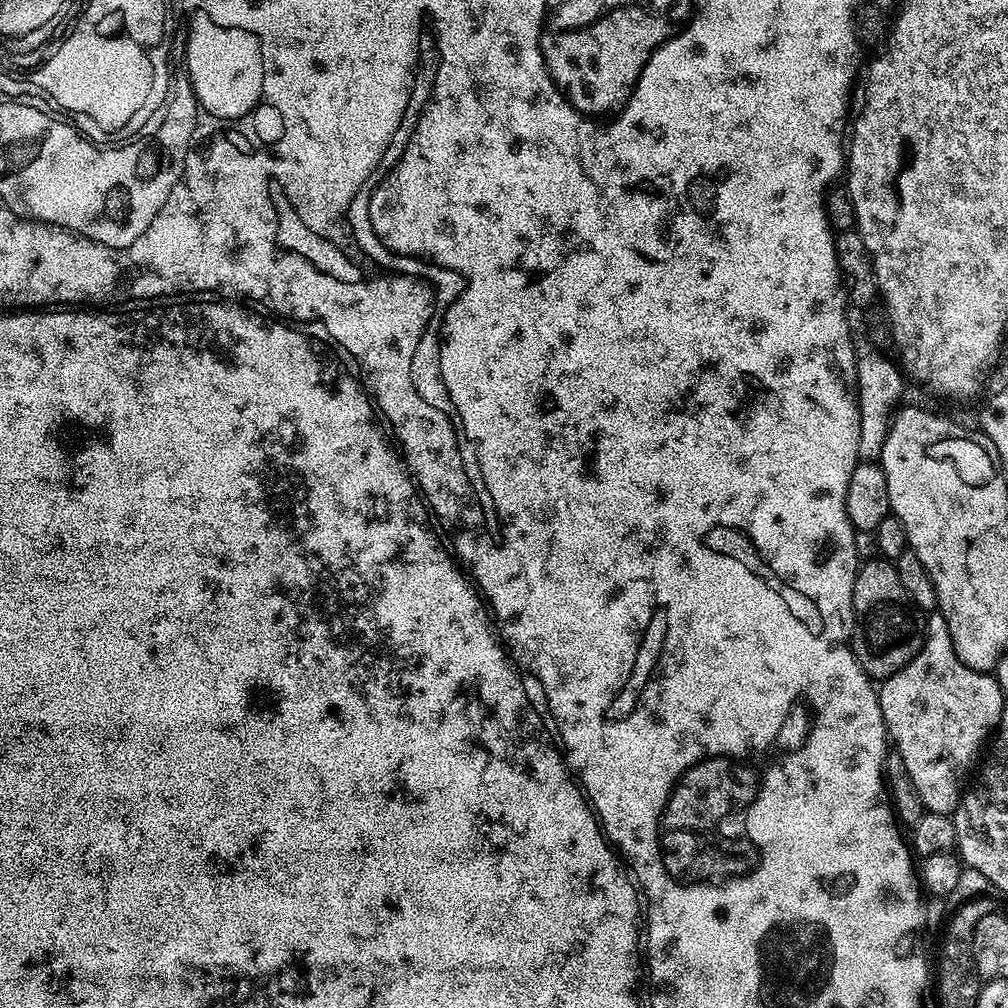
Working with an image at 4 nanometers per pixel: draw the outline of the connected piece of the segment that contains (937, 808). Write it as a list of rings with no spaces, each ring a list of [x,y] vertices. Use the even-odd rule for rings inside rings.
[[[939,614],[932,615],[926,620],[924,644],[920,653],[909,664],[902,666],[902,670],[883,681],[879,685],[878,695],[887,735],[895,751],[902,754],[902,762],[906,762],[906,770],[925,809],[938,814],[952,814],[965,791],[968,771],[971,770],[972,763],[974,768],[981,755],[980,743],[984,739],[987,741],[1000,723],[1000,715],[1006,707],[1006,694],[998,686],[995,675],[970,670],[970,666],[958,658],[950,630],[946,626],[946,618]]]

